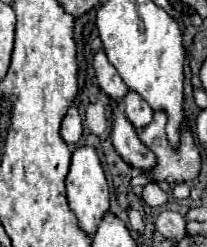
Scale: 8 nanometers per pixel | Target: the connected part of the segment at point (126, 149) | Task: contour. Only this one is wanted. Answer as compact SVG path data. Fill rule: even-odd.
M110 98L110 108L112 108L112 128L110 128L110 140L116 148L116 152L124 158L134 168L148 170L154 166L156 158L154 154L140 142L136 136L134 126L128 122L126 114L120 110L118 102Z

